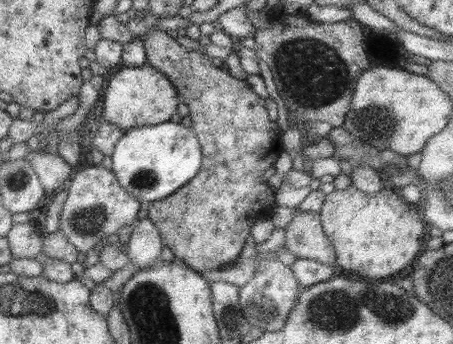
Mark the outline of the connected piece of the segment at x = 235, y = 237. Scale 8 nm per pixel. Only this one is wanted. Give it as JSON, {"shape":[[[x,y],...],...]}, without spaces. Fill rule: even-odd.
{"shape":[[[149,30],[142,40],[148,62],[171,80],[180,101],[188,105],[193,121],[191,129],[202,145],[201,169],[194,179],[169,197],[151,202],[146,216],[158,227],[163,243],[192,270],[204,272],[224,269],[226,265],[234,265],[239,261],[253,225],[259,219],[272,217],[276,191],[262,177],[267,169],[275,166],[279,154],[284,151],[282,130],[276,121],[271,121],[265,106],[266,99],[254,92],[245,79],[235,78],[229,71],[221,70],[212,64],[207,55],[185,48],[166,31]]]}

